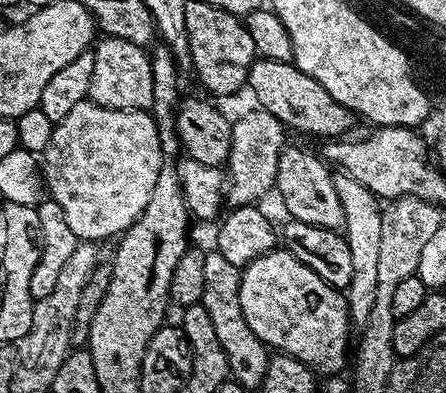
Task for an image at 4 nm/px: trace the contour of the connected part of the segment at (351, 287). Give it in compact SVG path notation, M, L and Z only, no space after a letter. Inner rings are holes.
M341 173L335 174L333 181L336 197L340 197L340 206L344 209L344 234L348 250L352 253L352 281L344 288L346 308L350 310L351 324L365 325L368 315L372 313L372 305L376 302L382 207L378 196L364 189L360 181L352 181Z

